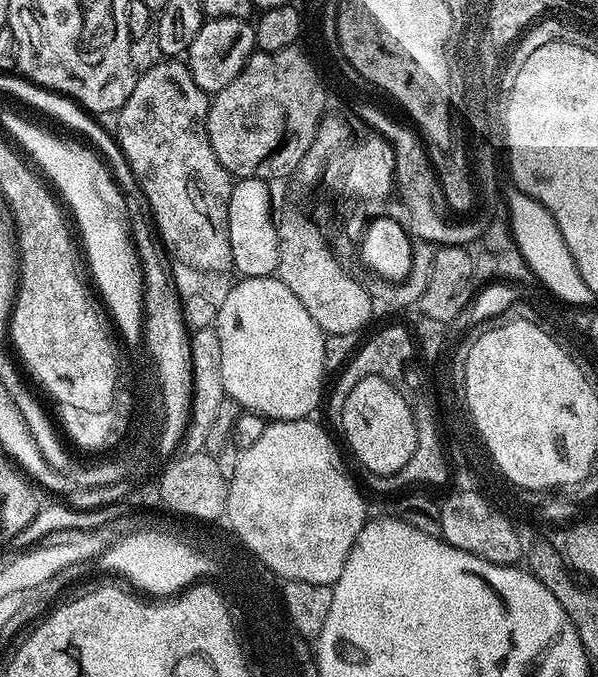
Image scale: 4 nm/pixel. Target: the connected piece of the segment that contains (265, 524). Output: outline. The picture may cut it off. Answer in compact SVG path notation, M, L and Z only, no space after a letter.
M315 419L303 420L278 420L269 423L262 430L262 436L248 449L241 451L234 474L228 480L228 510L227 523L232 523L236 536L241 540L243 547L256 558L268 572L277 572L284 580L297 580L298 582L314 582L315 584L333 585L342 574L342 566L346 566L346 558L358 538L358 534L368 523L370 513L364 505L364 496L356 489L356 484L336 465L336 448L328 437L328 432L320 424L315 424Z

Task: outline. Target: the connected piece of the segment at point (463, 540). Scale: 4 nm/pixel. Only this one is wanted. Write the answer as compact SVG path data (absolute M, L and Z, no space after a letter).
M463 490L451 503L440 504L440 517L442 530L440 536L450 546L458 550L466 550L478 558L491 564L510 564L513 566L521 563L522 545L517 534L517 525L502 515L492 515L489 508L485 507L478 498L480 492L476 490Z

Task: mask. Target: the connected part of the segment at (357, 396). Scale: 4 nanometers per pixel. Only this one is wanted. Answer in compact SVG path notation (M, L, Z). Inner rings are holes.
M362 378L346 398L338 427L344 431L348 448L360 459L361 469L380 476L402 470L415 452L416 436L413 405L399 388L382 378Z

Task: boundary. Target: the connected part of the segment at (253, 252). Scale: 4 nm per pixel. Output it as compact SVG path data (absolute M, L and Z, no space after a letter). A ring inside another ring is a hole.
M240 178L233 183L228 203L228 233L232 268L245 276L271 276L278 266L280 230L274 215L273 189L265 181Z

